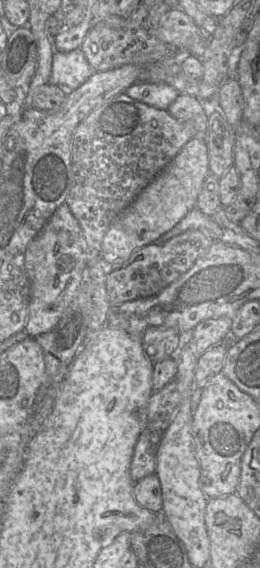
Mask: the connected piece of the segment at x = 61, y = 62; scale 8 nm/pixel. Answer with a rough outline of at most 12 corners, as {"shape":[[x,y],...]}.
{"shape":[[81,47],[53,57],[50,82],[70,93],[95,72]]}

